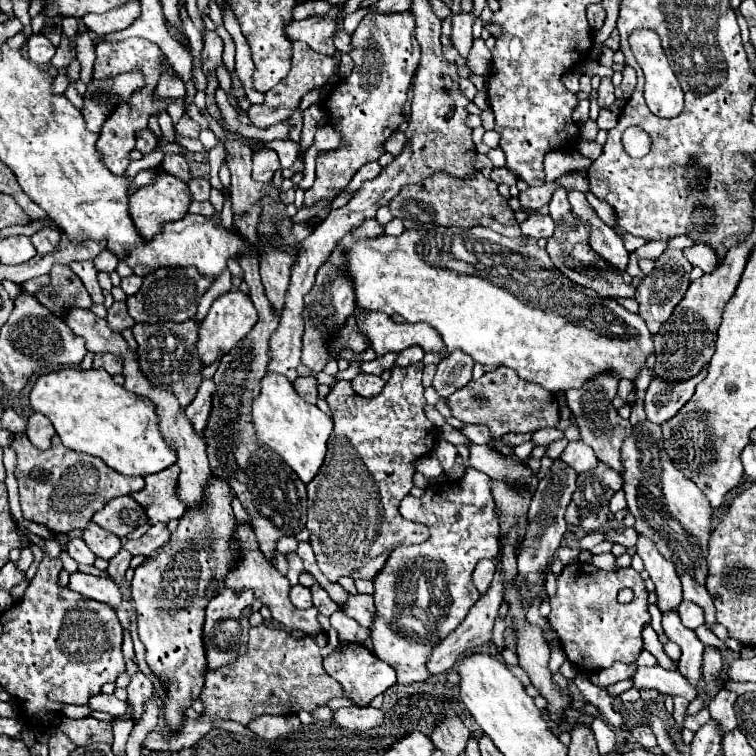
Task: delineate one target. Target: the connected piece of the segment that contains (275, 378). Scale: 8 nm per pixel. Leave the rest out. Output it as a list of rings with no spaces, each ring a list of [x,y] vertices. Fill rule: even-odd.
[[[266,372],[266,376],[260,380],[260,394],[254,396],[252,402],[252,424],[256,438],[276,450],[284,462],[302,478],[302,482],[308,484],[316,476],[324,462],[326,442],[332,432],[332,418],[318,406],[306,404],[284,374]]]

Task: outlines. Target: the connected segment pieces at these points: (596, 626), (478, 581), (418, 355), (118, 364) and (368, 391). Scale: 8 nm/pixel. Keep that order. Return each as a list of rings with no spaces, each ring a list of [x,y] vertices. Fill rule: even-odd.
[[[572,562],[556,578],[558,590],[548,598],[552,612],[548,622],[558,632],[566,658],[584,668],[584,672],[596,672],[600,668],[610,668],[614,662],[636,662],[642,652],[642,626],[650,622],[648,614],[648,592],[644,580],[634,568],[620,568],[614,572],[604,572],[588,562]],[[622,588],[634,590],[634,600],[630,604],[620,604],[616,594]]]
[[[482,560],[478,562],[478,566],[474,568],[474,584],[480,592],[486,592],[490,582],[492,582],[492,574],[494,574],[496,566],[492,560]]]
[[[410,346],[410,348],[406,348],[406,350],[402,350],[400,352],[400,356],[398,356],[398,360],[396,360],[396,366],[408,366],[408,364],[414,364],[414,362],[418,362],[418,360],[422,360],[422,356],[424,356],[424,350],[420,348],[420,346]]]
[[[106,352],[106,354],[96,354],[94,356],[94,368],[104,368],[108,374],[120,374],[122,372],[122,356],[118,356],[118,354],[110,354],[110,352]]]
[[[358,374],[354,380],[352,380],[352,388],[354,392],[358,392],[360,396],[366,396],[366,398],[372,398],[376,396],[382,388],[384,388],[384,380],[380,376],[374,376],[374,374]]]

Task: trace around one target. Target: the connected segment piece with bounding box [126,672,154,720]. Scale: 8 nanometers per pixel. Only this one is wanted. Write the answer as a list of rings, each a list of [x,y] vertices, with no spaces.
[[[136,672],[132,676],[132,680],[130,680],[130,684],[128,684],[126,690],[128,690],[128,700],[134,706],[134,720],[136,720],[140,716],[140,712],[142,712],[142,706],[144,706],[146,698],[154,692],[152,690],[152,682],[142,672]]]

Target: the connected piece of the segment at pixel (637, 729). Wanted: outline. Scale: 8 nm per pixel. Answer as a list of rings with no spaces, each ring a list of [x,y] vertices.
[[[634,726],[630,732],[632,732],[632,736],[634,736],[644,748],[656,746],[656,738],[654,738],[654,734],[652,734],[652,730],[650,730],[648,726]]]

